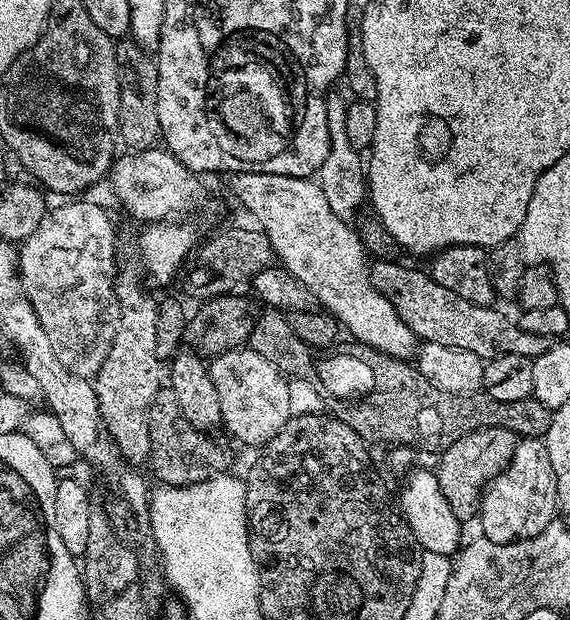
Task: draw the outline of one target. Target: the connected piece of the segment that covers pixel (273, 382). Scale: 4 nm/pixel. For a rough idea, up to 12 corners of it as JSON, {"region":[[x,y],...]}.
{"region":[[252,349],[213,356],[222,427],[255,449],[292,418],[288,379]]}

